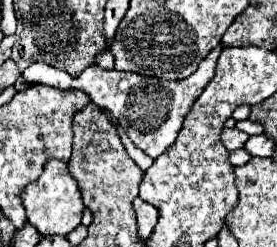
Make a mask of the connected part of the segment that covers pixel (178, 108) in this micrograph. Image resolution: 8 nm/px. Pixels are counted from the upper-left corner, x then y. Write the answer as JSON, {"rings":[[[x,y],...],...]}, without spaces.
{"rings":[[[222,45],[214,47],[204,57],[204,61],[196,69],[196,73],[186,79],[180,79],[180,81],[164,81],[164,79],[144,77],[138,73],[124,73],[124,71],[116,71],[116,69],[106,71],[96,65],[90,65],[78,77],[72,77],[66,71],[60,71],[48,63],[32,63],[28,69],[24,69],[22,77],[30,83],[44,83],[44,85],[58,87],[58,89],[80,89],[80,91],[88,93],[92,103],[110,111],[118,119],[120,127],[128,133],[128,137],[132,139],[132,143],[136,147],[140,147],[146,155],[156,159],[176,141],[176,135],[182,127],[186,113],[190,111],[196,97],[210,81],[210,77],[214,75],[214,67],[216,67],[216,59],[218,59],[220,51],[222,51]]]}

